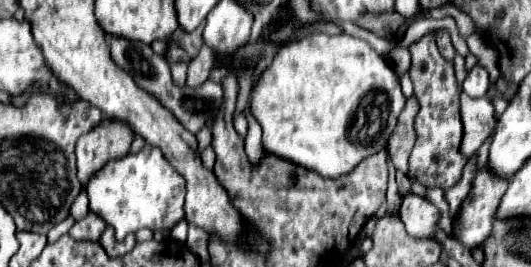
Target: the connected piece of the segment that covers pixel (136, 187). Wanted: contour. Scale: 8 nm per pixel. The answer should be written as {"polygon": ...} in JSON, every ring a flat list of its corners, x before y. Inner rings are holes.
{"polygon":[[146,145,136,155,106,163,96,175,92,175,86,193,90,197,90,211,114,229,116,241,122,241,128,233,136,233,144,227,152,231,172,229,184,219,184,179,156,147]]}

